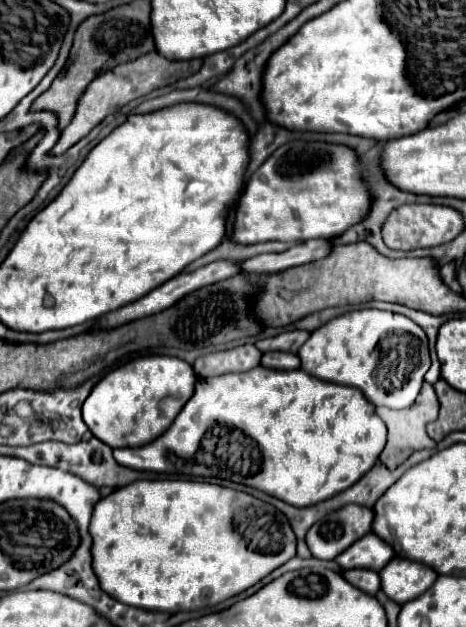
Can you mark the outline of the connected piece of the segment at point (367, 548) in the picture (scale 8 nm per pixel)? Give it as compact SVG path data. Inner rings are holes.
M367 533L363 539L359 539L359 543L353 543L347 551L343 551L343 555L335 559L335 563L341 571L355 567L379 571L393 555L393 549L385 541L375 537L375 533Z

